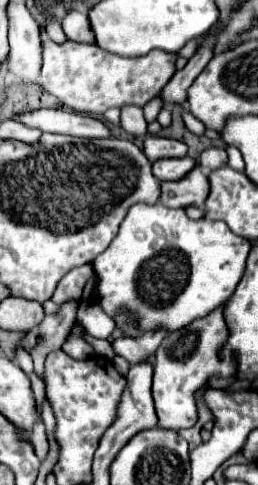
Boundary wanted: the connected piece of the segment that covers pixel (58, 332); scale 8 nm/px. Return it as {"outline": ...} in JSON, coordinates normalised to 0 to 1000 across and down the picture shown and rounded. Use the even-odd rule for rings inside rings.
{"outline":[[[260,619],[229,631],[229,643],[198,647],[198,652],[174,652],[167,664],[151,668],[151,685],[159,685],[159,701],[174,701],[174,709],[159,718],[143,718],[136,726],[120,726],[128,734],[128,746],[136,746],[136,767],[167,779],[167,746],[174,746],[174,734],[198,726],[198,722],[221,722],[236,718],[260,685],[275,680],[275,668],[291,664],[291,647],[298,647],[298,635],[306,635],[306,619]]]}

